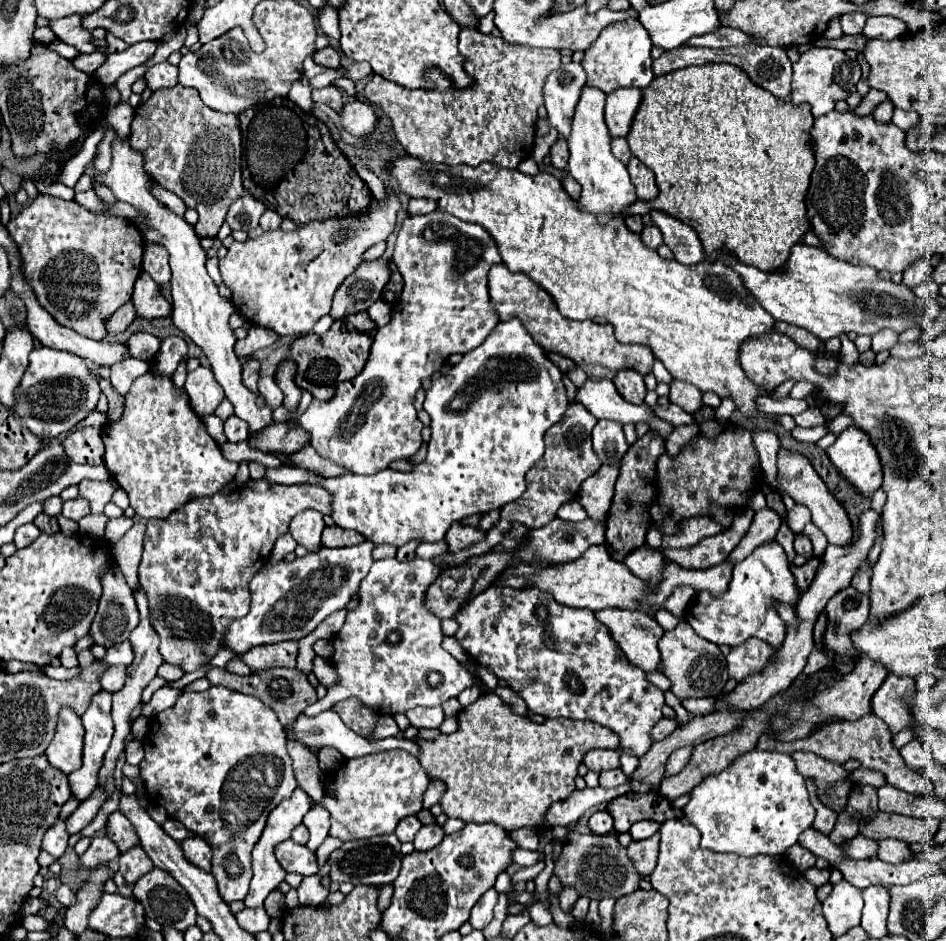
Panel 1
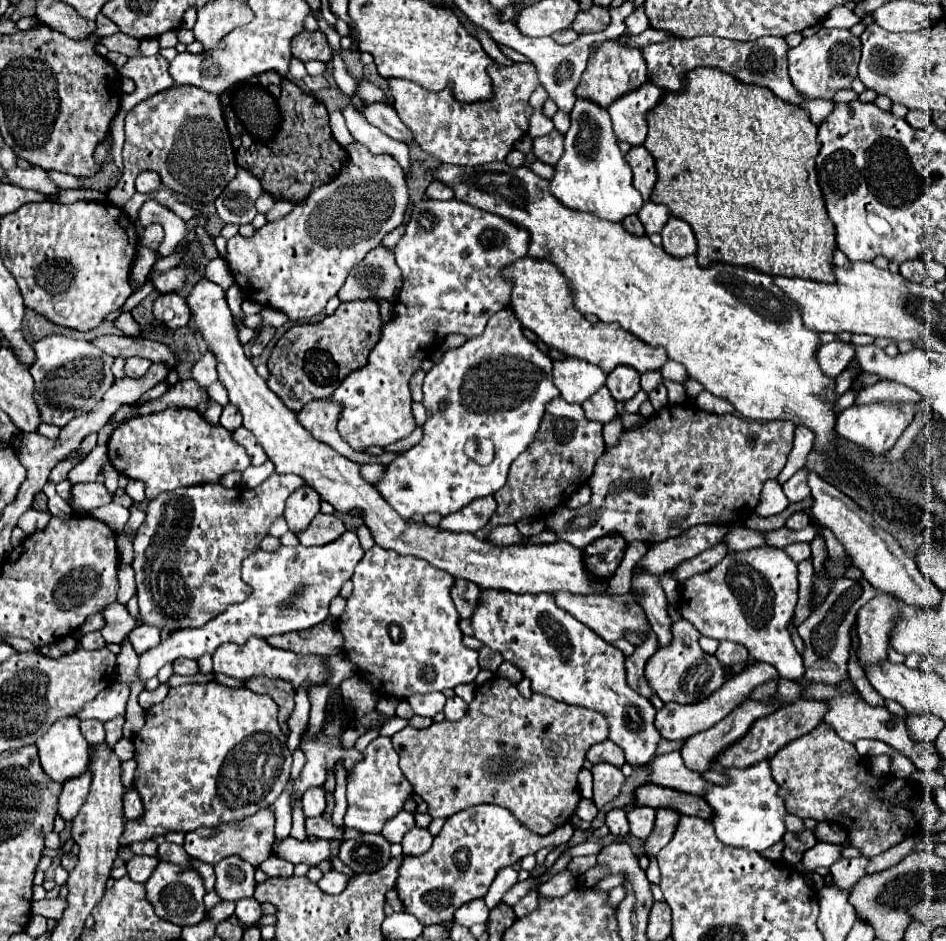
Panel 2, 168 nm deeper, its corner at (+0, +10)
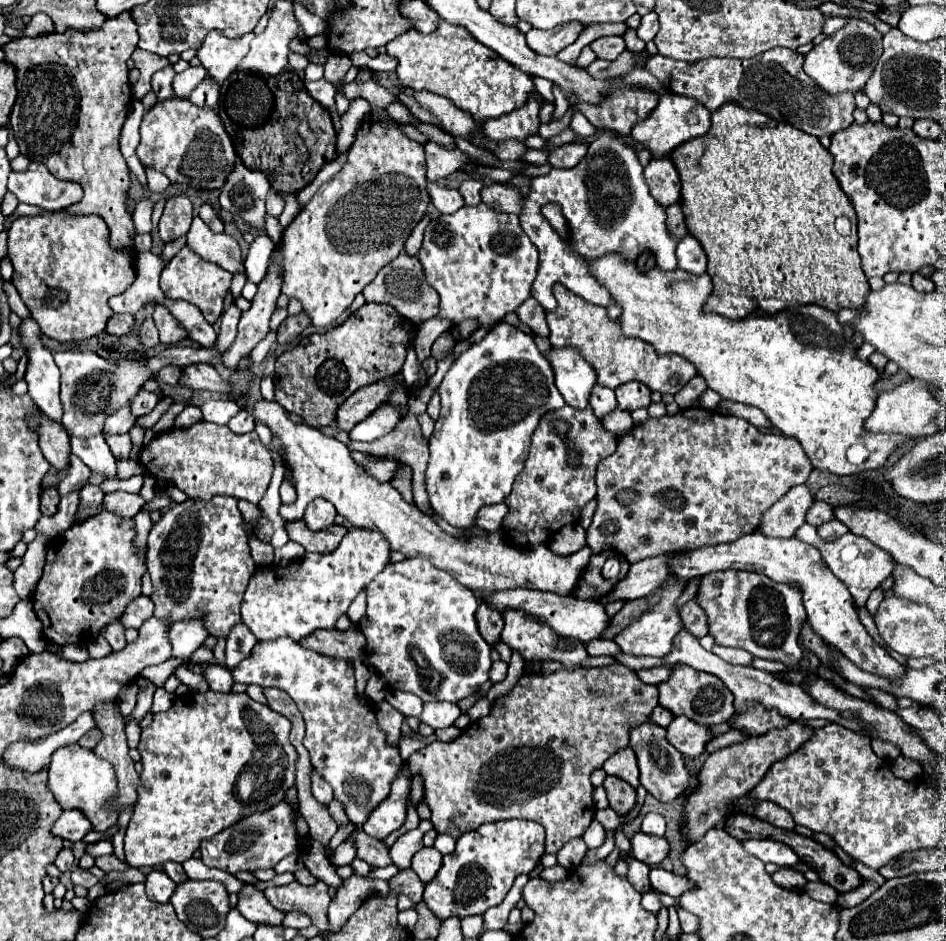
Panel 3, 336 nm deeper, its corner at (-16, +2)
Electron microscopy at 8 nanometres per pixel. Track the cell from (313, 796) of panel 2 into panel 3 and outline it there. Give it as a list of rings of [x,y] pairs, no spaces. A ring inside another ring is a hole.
[[[312,773],[312,793],[324,807],[328,807],[328,803],[334,799],[332,787],[324,779],[320,779],[320,775],[316,773]]]

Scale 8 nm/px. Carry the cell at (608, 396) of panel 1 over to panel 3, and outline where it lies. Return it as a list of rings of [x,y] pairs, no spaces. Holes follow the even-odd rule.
[[[552,349],[546,353],[556,369],[556,387],[564,395],[566,403],[576,409],[586,409],[592,389],[598,385],[596,371],[574,349]]]

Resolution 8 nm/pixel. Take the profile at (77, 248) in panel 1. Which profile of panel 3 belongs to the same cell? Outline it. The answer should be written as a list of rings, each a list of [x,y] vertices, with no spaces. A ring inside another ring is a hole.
[[[46,213],[38,217],[18,217],[8,231],[8,257],[14,265],[12,283],[16,285],[22,301],[36,317],[44,335],[58,341],[82,341],[100,335],[114,311],[108,299],[124,293],[136,279],[134,257],[110,245],[110,229],[100,215],[64,215]]]

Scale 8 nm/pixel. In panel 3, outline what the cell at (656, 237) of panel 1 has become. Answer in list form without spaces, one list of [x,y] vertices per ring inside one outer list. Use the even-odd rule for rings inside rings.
[[[674,203],[672,207],[666,209],[666,229],[676,239],[682,239],[688,233],[688,229],[684,225],[684,215],[682,215],[678,203]]]

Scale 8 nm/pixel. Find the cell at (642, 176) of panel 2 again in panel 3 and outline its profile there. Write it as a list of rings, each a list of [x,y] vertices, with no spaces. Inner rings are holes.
[[[666,157],[652,159],[644,169],[646,183],[650,187],[652,197],[662,205],[668,207],[680,199],[680,179],[674,163]]]

